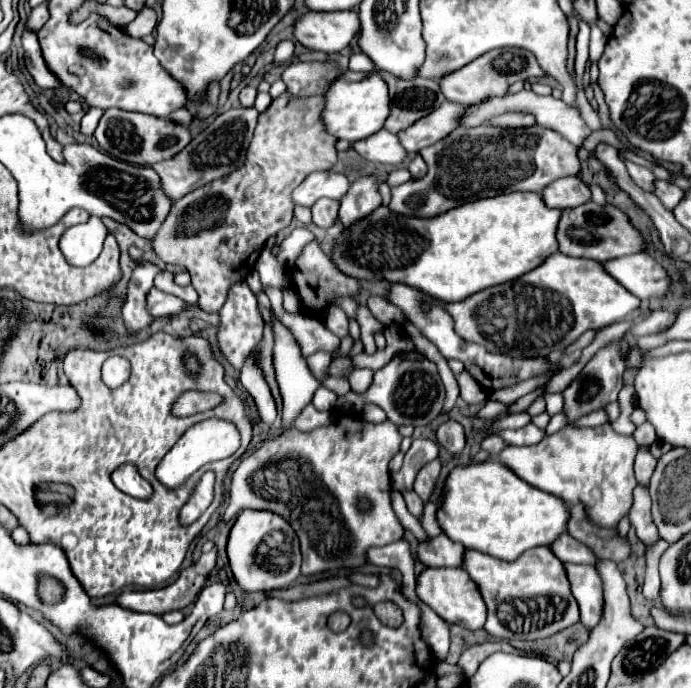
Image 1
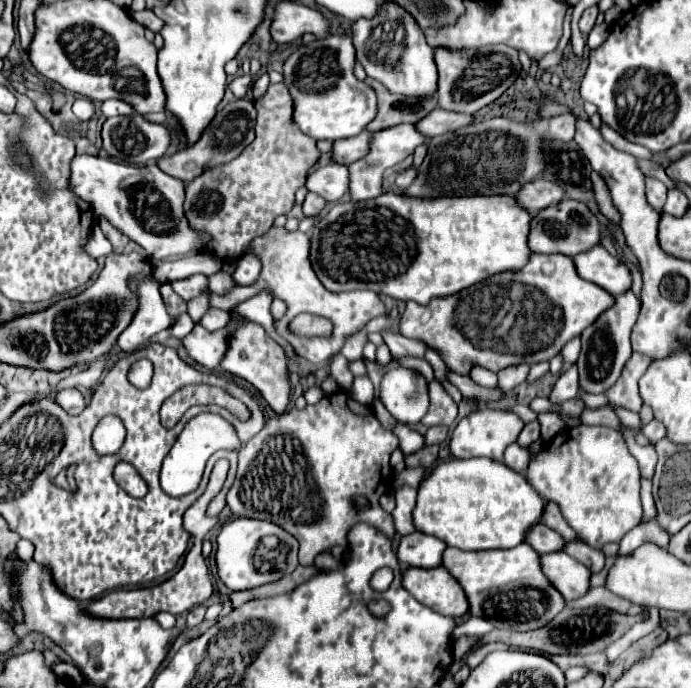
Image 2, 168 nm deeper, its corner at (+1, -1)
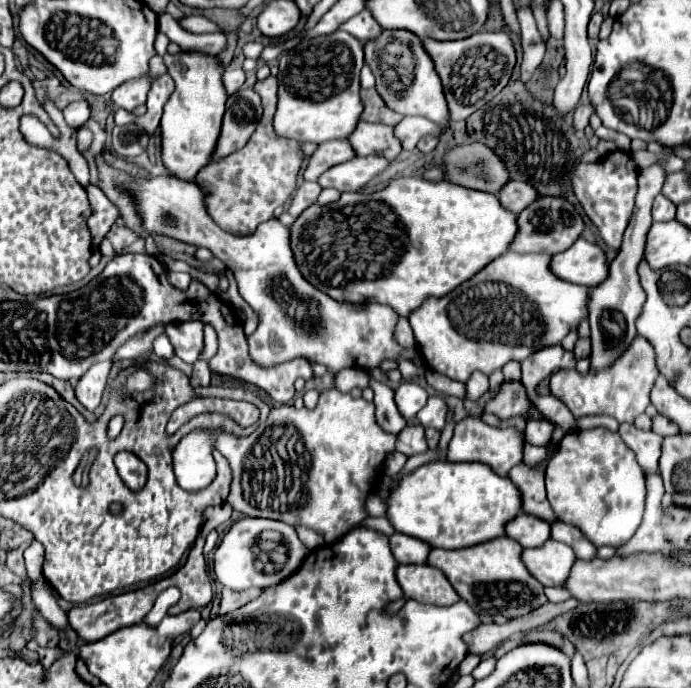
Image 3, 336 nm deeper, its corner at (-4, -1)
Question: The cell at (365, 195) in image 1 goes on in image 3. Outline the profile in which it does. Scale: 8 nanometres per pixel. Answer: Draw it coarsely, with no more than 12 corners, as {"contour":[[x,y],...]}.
{"contour":[[359,123],[347,139],[357,155],[401,153],[393,127]]}

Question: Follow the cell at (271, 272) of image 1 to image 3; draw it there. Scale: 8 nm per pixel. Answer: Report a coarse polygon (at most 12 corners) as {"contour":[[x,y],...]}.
{"contour":[[371,379],[377,423],[399,433],[407,421],[397,411],[393,389]]}

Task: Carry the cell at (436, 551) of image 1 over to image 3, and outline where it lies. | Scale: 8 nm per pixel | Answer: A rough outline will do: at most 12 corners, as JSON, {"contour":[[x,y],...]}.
{"contour":[[401,533],[389,537],[397,563],[425,563],[431,547]]}

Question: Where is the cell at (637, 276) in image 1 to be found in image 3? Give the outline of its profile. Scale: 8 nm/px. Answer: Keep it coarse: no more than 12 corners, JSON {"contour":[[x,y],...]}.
{"contour":[[585,239],[551,257],[563,281],[597,287],[607,279],[605,253]]}

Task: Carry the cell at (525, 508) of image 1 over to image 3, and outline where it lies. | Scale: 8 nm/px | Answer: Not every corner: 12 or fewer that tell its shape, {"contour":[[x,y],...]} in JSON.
{"contour":[[425,463],[385,503],[441,549],[503,537],[519,489],[483,463]]}

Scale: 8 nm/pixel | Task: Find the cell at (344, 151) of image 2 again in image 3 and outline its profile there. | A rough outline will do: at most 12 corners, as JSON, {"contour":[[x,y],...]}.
{"contour":[[349,141],[317,145],[303,177],[317,177],[333,165],[349,161],[355,151]]}

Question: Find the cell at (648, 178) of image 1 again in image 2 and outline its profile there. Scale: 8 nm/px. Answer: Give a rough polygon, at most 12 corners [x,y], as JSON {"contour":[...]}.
{"contour":[[646,177],[646,199],[656,211],[666,203],[664,183]]}

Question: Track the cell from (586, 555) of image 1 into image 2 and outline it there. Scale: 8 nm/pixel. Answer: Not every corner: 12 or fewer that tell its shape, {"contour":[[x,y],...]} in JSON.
{"contour":[[544,523],[526,535],[540,555],[562,551],[566,541]]}

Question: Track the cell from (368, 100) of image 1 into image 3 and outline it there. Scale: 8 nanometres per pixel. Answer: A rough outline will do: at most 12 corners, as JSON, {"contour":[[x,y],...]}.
{"contour":[[337,31],[279,57],[279,137],[347,139],[363,45]]}

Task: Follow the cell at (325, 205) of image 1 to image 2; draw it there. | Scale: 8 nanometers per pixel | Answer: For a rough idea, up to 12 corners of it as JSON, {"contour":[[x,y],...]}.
{"contour":[[308,193],[302,205],[306,217],[320,215],[326,201],[316,193]]}

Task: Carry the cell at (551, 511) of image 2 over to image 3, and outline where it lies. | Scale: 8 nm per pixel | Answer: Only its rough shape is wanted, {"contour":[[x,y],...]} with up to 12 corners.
{"contour":[[515,465],[507,477],[521,493],[523,513],[551,523],[545,465]]}

